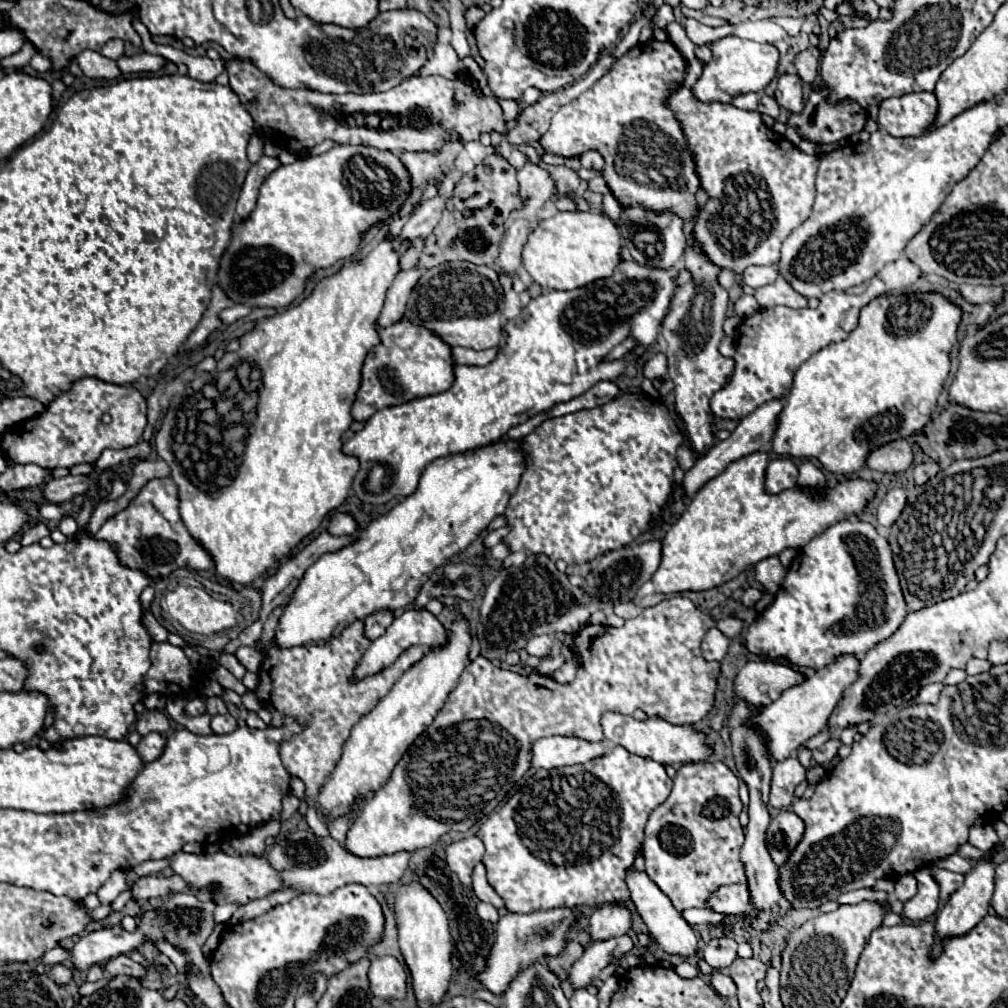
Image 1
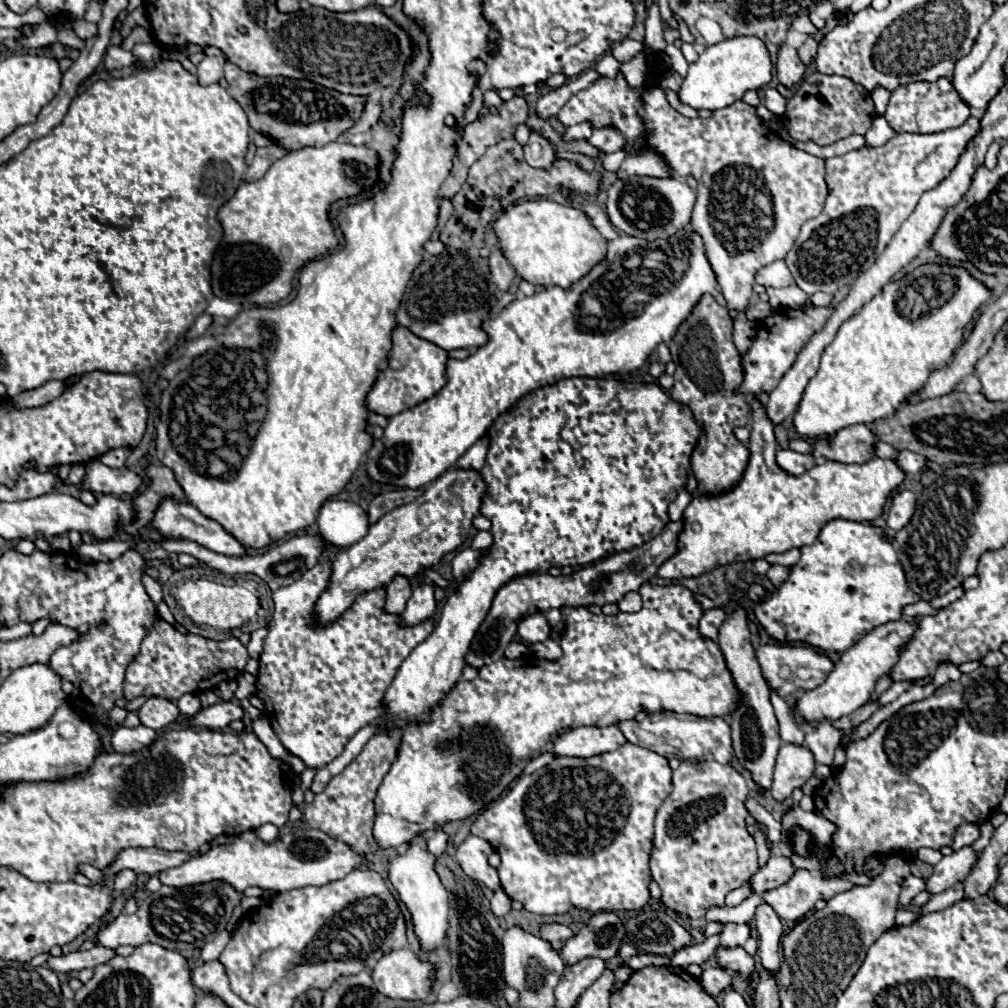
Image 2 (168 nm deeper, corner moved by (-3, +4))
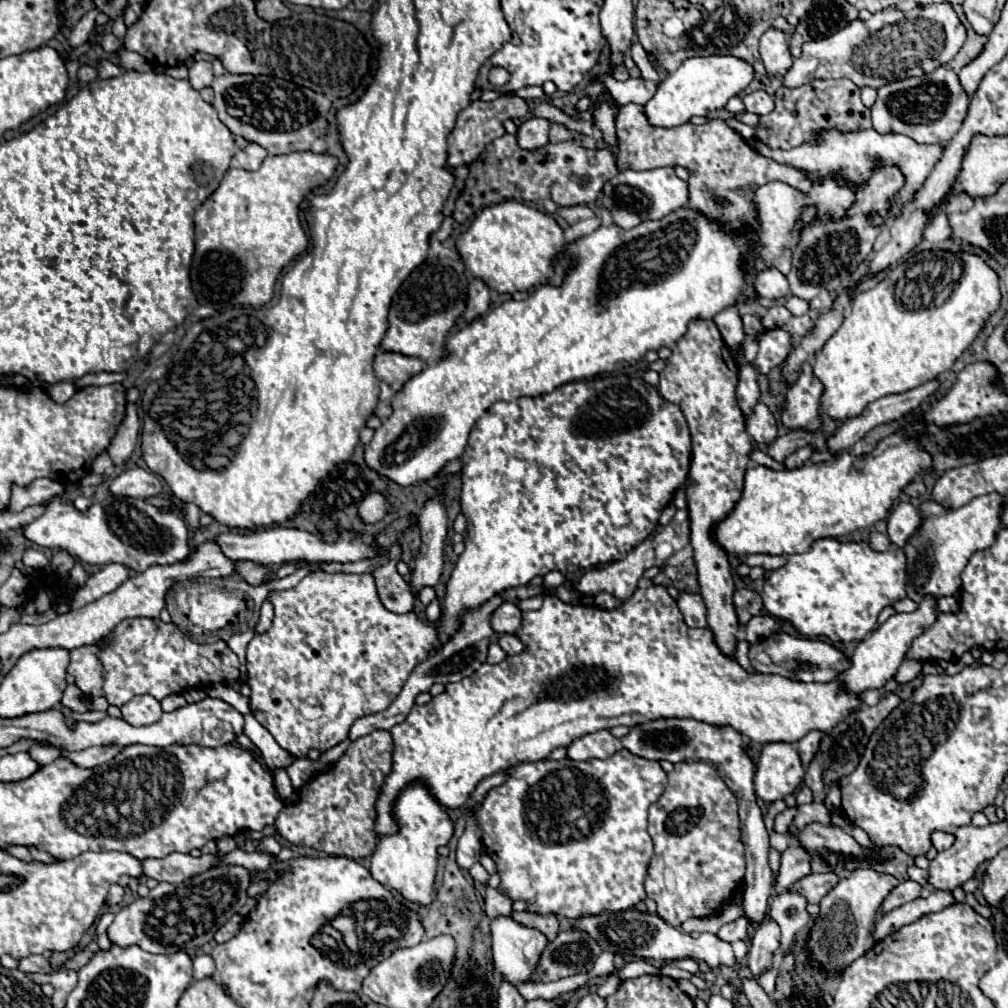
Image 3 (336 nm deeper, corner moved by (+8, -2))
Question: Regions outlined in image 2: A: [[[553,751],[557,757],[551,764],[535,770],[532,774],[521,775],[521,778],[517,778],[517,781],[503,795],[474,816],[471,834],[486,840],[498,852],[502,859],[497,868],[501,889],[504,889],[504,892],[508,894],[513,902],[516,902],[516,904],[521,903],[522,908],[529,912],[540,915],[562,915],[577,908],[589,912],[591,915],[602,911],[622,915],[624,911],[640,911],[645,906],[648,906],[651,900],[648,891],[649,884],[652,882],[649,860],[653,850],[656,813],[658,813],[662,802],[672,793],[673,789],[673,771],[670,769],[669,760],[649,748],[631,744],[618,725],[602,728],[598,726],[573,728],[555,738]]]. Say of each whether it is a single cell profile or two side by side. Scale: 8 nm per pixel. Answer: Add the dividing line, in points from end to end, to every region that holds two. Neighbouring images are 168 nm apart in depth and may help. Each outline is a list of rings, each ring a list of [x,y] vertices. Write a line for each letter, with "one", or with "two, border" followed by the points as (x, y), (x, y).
A: two, border (628, 741), (612, 751), (597, 753), (589, 757), (567, 755), (559, 755), (557, 757)

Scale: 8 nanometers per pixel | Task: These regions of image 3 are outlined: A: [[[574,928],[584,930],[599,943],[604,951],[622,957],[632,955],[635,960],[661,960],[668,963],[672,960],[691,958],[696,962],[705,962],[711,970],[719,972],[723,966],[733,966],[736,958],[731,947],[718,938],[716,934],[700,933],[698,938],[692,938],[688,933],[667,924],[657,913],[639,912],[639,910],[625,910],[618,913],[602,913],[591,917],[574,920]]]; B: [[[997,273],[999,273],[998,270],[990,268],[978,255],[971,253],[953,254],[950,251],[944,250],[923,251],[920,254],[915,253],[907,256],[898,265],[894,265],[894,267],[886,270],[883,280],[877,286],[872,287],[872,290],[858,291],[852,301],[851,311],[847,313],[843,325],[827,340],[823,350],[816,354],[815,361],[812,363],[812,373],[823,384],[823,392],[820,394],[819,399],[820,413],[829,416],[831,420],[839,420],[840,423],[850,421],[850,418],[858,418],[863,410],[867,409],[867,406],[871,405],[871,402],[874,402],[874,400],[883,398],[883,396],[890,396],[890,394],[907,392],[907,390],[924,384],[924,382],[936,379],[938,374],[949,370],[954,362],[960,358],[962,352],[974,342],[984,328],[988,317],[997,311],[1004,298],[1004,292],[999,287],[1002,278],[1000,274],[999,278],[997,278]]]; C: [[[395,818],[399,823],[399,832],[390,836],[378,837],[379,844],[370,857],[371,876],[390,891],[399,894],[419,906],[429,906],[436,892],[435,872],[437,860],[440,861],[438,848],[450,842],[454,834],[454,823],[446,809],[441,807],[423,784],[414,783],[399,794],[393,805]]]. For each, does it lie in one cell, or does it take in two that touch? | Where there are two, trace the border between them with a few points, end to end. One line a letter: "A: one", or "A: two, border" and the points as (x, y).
A: one
B: one
C: one

